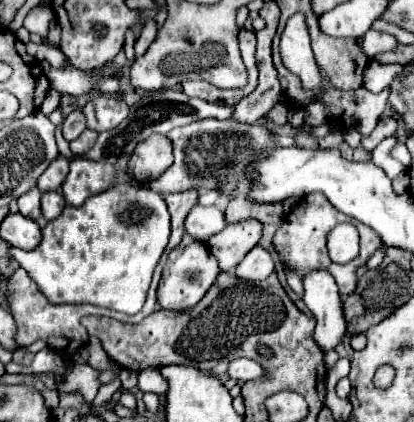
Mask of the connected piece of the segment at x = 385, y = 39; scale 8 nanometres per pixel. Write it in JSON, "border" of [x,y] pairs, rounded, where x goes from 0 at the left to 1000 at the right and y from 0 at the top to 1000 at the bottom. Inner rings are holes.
{"border":[[[889,71],[889,81],[879,85],[879,100],[874,100],[874,118],[889,137],[903,137],[908,128],[923,128],[923,123],[942,123],[961,109],[961,95],[937,81],[937,76],[923,76],[923,71]]]}

